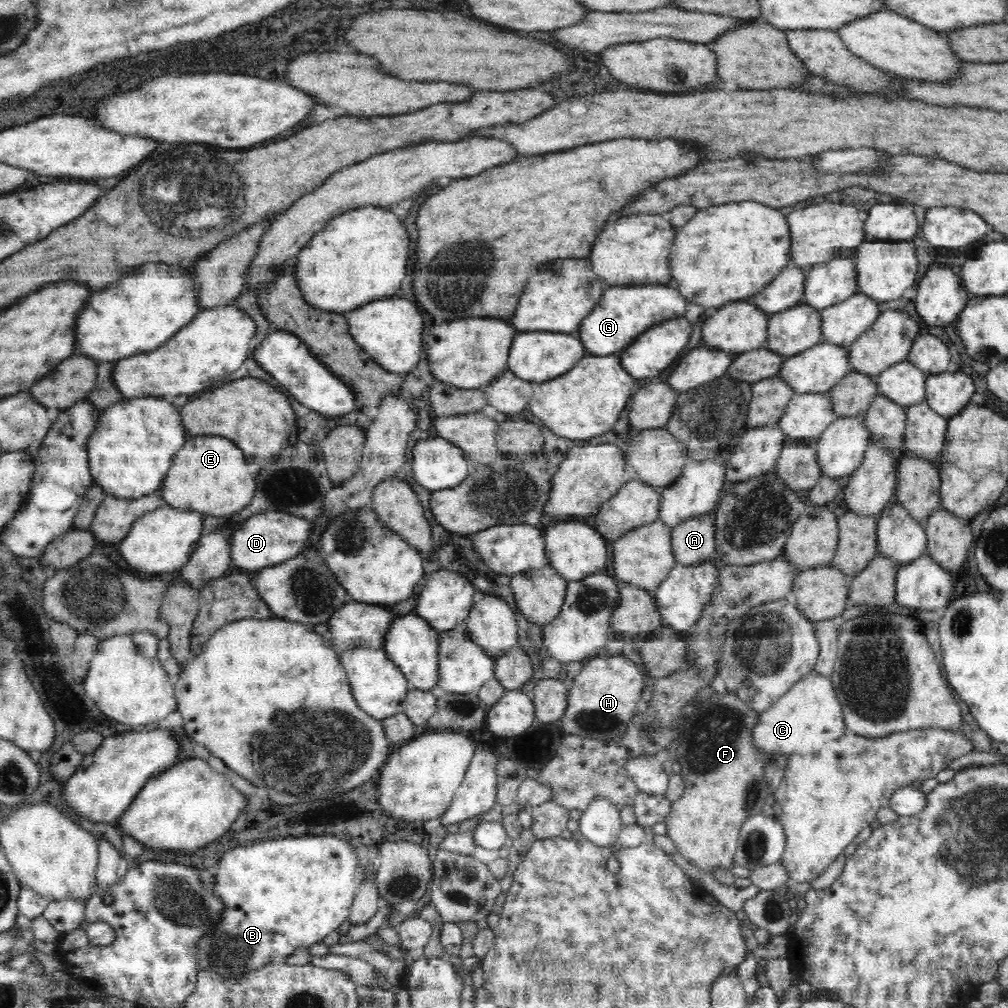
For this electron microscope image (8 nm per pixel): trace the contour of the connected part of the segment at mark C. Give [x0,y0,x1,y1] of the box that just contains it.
[752,671,846,758]

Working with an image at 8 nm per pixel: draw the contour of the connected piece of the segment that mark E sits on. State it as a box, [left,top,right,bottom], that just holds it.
[158,436,256,516]

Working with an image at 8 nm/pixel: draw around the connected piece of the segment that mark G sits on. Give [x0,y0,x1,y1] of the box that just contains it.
[580,286,686,354]

